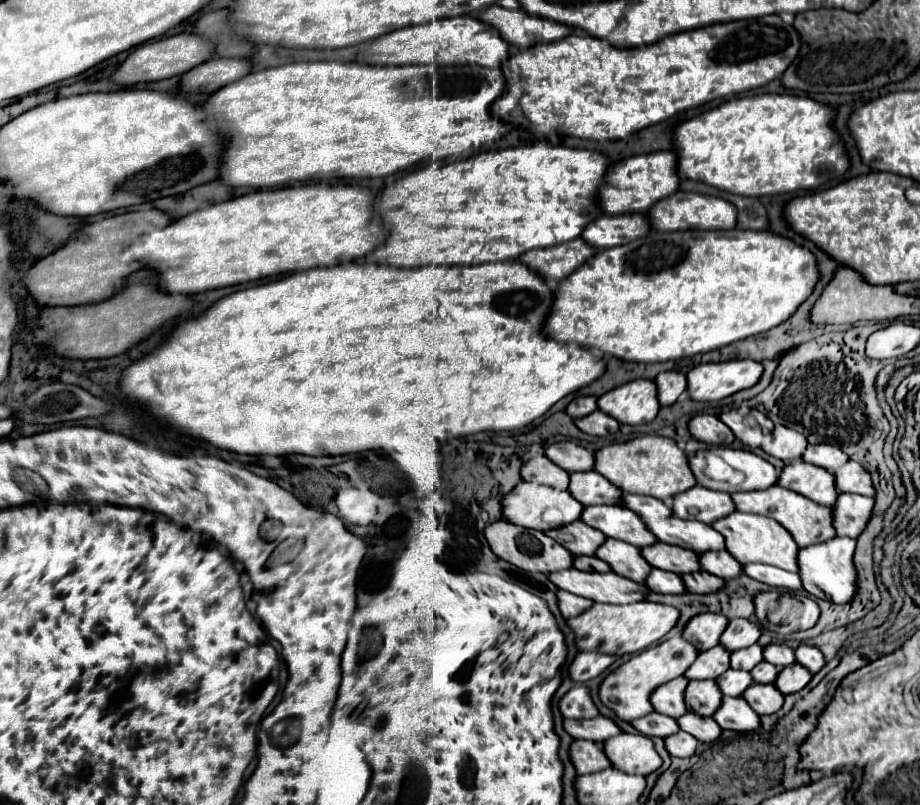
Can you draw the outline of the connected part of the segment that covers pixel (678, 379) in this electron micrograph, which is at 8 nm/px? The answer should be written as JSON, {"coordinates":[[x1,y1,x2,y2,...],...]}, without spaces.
{"coordinates":[[665,371,665,373,659,373,655,377,655,385,657,385,659,403,665,407,665,405,673,405,679,399,679,395,687,387,687,381,685,381,685,375,683,373]]}

